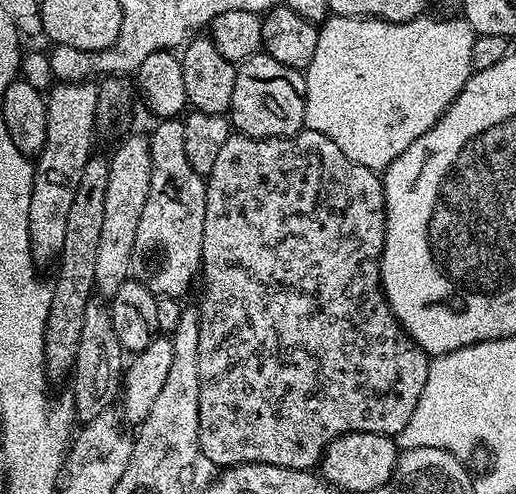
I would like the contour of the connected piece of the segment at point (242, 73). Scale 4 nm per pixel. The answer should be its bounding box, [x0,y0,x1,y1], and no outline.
[228,54,306,140]

